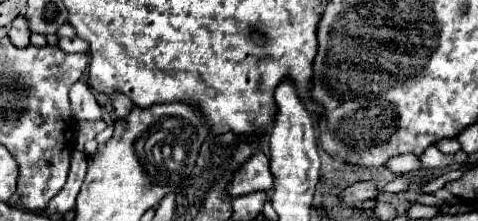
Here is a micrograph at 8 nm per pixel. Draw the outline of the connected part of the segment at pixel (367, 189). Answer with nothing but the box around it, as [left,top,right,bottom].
[343,179,377,205]

